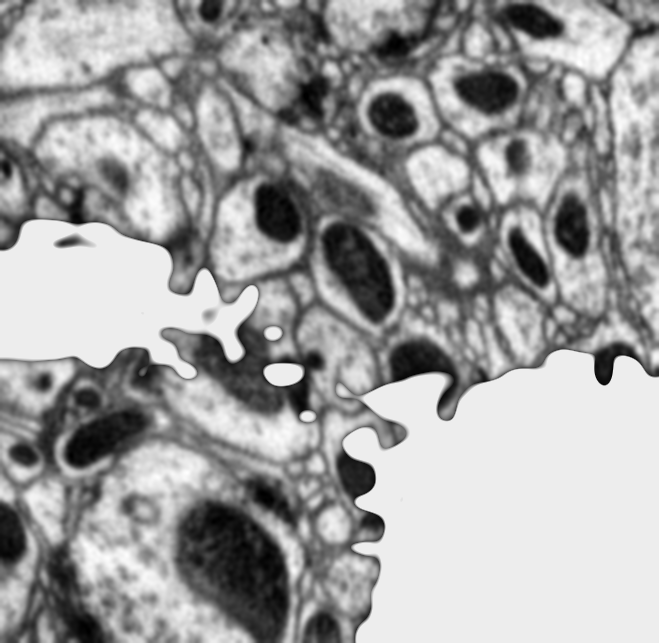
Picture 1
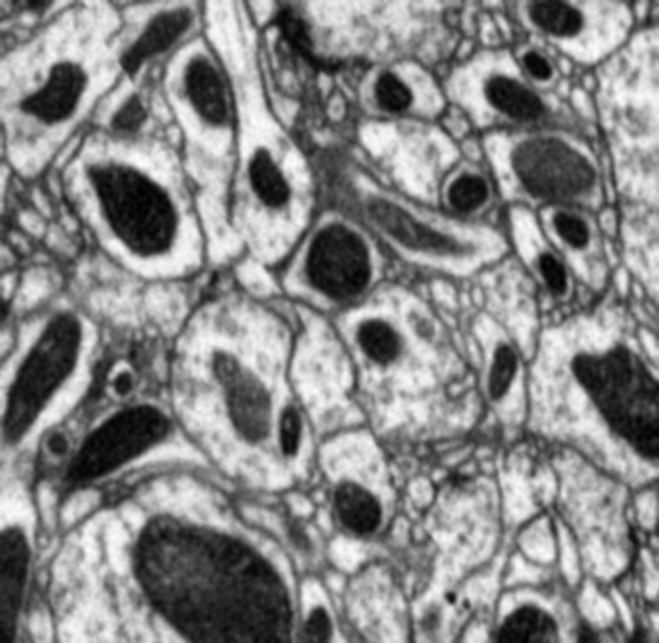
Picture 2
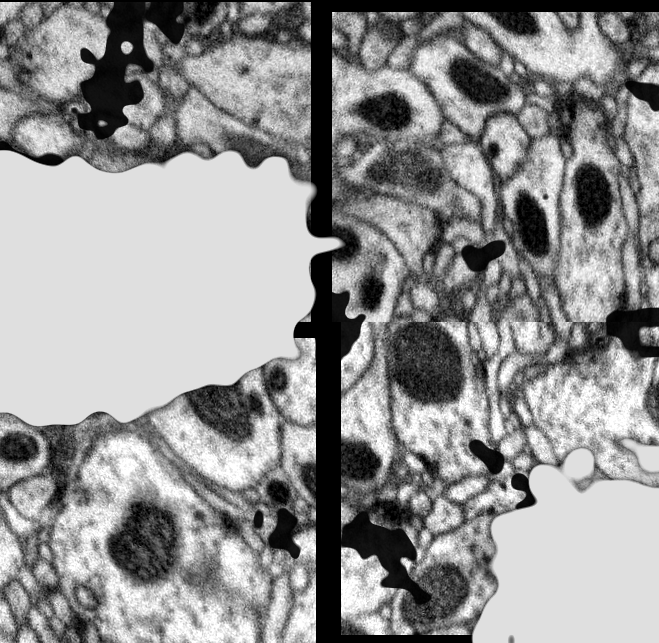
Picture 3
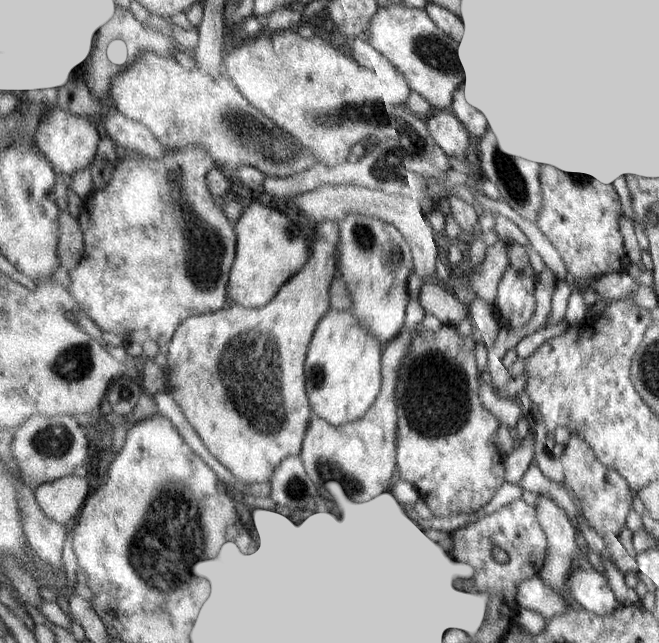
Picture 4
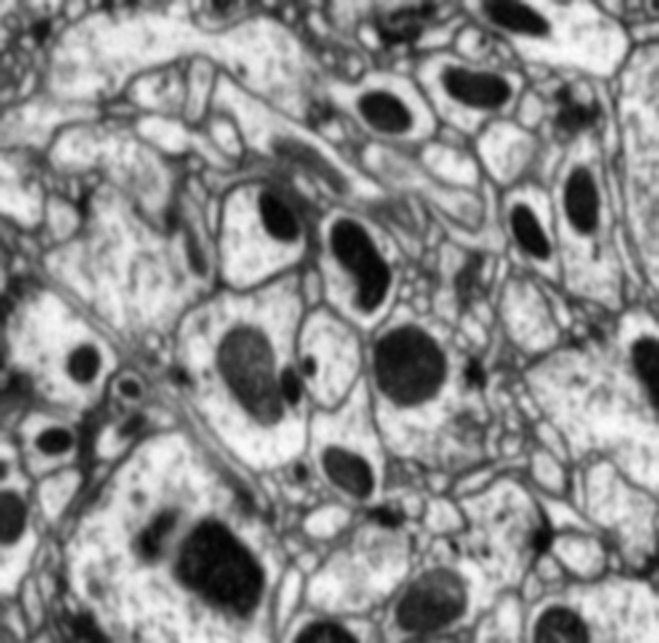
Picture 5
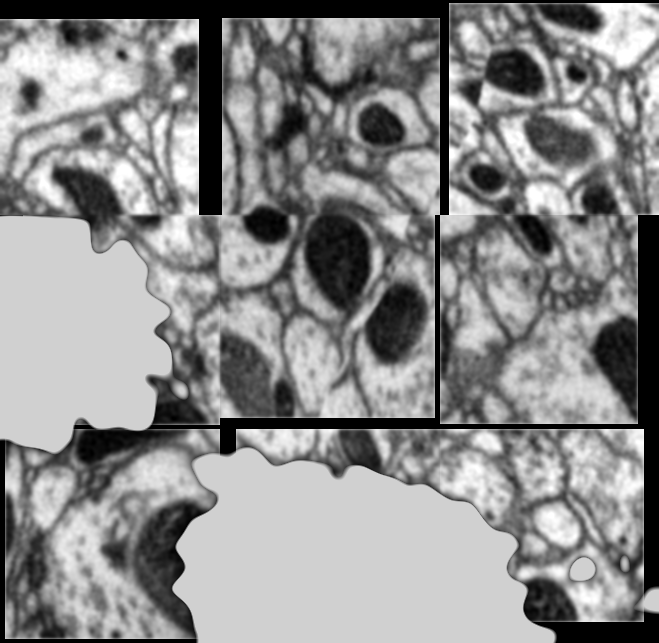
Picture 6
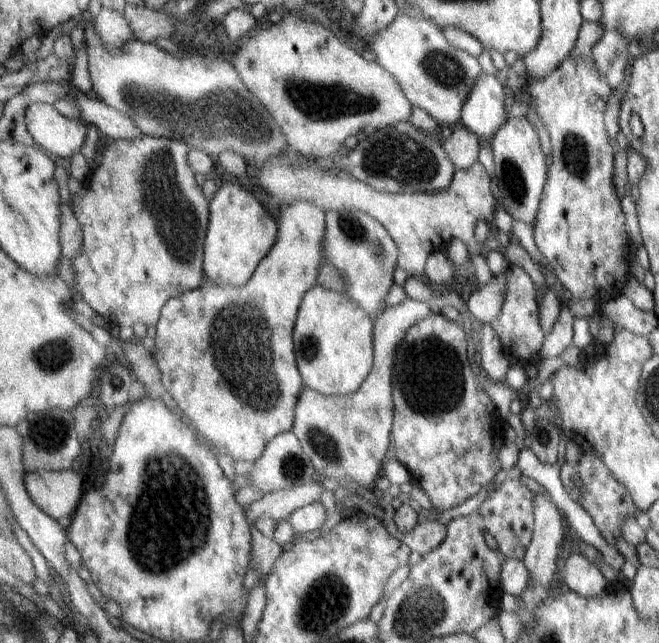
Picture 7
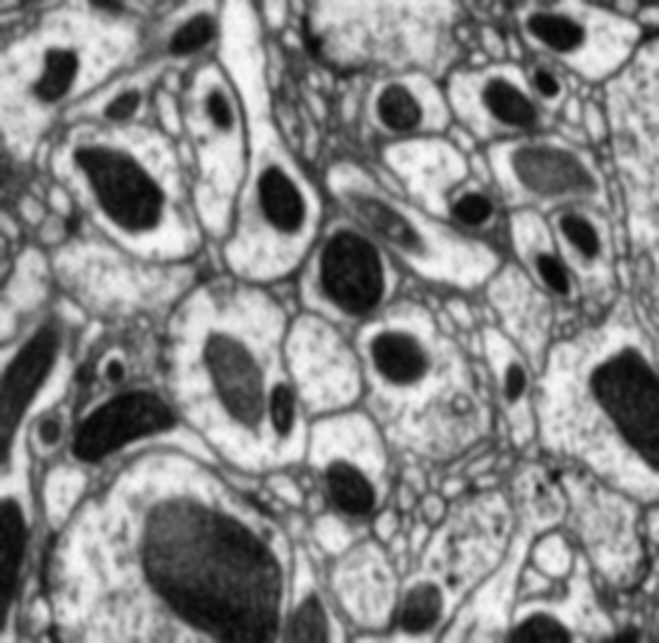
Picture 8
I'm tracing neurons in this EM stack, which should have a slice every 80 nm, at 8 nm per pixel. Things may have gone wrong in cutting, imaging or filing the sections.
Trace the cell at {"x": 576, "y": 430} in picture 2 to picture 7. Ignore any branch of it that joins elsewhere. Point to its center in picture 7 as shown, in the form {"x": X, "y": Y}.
{"x": 598, "y": 401}

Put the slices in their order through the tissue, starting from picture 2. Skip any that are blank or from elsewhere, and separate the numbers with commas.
2, 8, 6, 1, 5, 3, 4, 7

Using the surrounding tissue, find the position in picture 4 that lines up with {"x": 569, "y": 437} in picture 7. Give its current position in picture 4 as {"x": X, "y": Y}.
{"x": 558, "y": 416}

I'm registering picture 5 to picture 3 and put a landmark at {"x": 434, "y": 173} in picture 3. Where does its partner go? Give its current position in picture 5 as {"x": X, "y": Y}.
{"x": 426, "y": 171}

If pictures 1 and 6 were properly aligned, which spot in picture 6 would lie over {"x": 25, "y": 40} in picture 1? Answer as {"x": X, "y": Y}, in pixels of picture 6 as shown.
{"x": 14, "y": 83}

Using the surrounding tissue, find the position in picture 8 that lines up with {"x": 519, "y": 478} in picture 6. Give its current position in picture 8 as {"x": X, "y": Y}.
{"x": 526, "y": 515}

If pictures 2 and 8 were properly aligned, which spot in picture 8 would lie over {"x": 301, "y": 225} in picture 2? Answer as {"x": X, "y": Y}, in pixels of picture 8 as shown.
{"x": 310, "y": 239}

